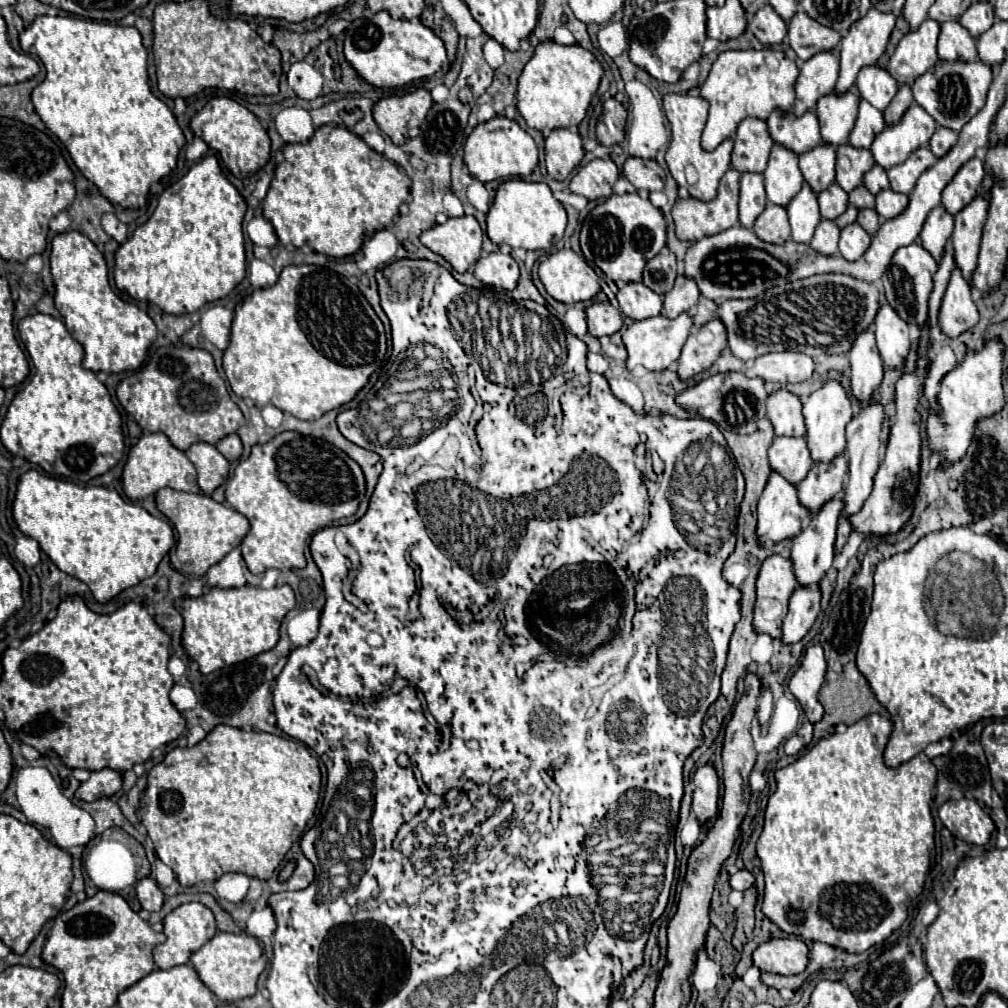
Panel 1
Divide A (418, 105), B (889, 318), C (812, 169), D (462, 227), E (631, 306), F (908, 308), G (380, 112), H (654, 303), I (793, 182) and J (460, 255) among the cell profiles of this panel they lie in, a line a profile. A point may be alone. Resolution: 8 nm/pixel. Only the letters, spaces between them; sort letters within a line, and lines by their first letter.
A G
B
C
D J
E H
F
I

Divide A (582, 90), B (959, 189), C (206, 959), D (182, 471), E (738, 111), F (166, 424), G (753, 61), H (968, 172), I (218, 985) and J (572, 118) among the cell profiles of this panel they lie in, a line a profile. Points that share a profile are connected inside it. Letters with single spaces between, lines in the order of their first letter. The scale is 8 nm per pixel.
A J
B H
C I
D
E G
F

